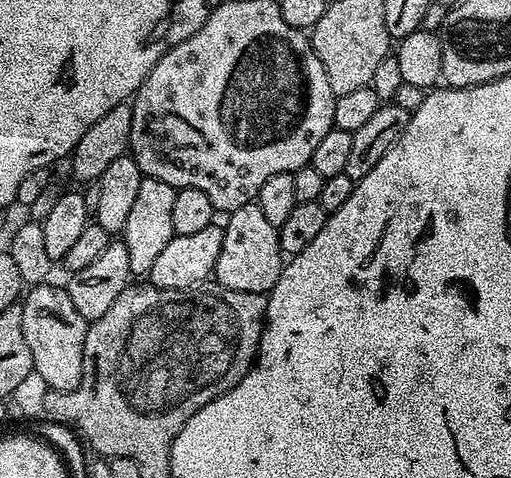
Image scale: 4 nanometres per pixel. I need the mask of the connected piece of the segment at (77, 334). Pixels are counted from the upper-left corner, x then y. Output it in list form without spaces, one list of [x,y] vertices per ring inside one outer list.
[[[35,284],[21,299],[21,328],[25,332],[25,344],[33,352],[34,371],[41,374],[48,390],[72,390],[79,386],[83,375],[83,349],[88,321],[73,308],[66,289],[62,285]]]

